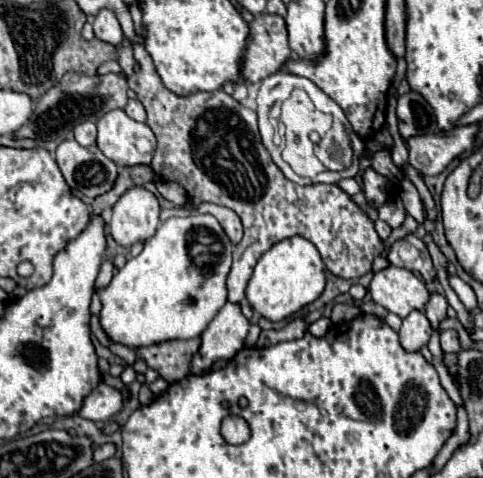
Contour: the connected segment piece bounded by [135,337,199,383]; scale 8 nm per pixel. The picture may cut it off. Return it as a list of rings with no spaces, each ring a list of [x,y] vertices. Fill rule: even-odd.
[[[175,339],[175,341],[163,341],[159,345],[149,347],[137,347],[137,355],[141,355],[149,369],[155,369],[167,383],[181,381],[189,375],[189,361],[193,353],[199,349],[199,339]]]

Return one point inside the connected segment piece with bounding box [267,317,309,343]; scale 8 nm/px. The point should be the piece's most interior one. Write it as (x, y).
(298, 327)

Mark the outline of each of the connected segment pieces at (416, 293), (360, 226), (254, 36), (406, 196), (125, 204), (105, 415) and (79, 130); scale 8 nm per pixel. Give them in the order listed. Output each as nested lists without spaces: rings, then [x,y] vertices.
[[[393,265],[373,275],[369,291],[377,305],[383,305],[401,319],[405,319],[415,309],[425,311],[429,301],[427,285],[411,271]]]
[[[133,45],[133,57],[141,65],[141,71],[133,73],[127,81],[129,87],[137,93],[137,99],[143,103],[147,111],[147,125],[157,137],[157,149],[153,155],[151,169],[165,181],[179,183],[193,205],[201,205],[203,201],[223,205],[233,209],[241,221],[243,221],[243,241],[235,245],[233,249],[233,267],[227,277],[227,289],[229,289],[229,301],[241,303],[245,299],[245,285],[253,273],[255,263],[261,259],[261,255],[271,249],[275,243],[289,239],[293,235],[301,235],[309,239],[317,251],[321,253],[321,259],[337,277],[343,279],[357,279],[371,271],[373,259],[379,257],[385,251],[383,239],[377,235],[373,221],[369,215],[337,185],[307,185],[301,187],[293,181],[289,181],[281,169],[271,161],[267,149],[263,149],[259,129],[257,129],[257,113],[243,107],[239,101],[235,101],[225,91],[215,93],[195,93],[187,97],[179,97],[171,91],[167,91],[159,79],[159,75],[153,69],[151,57],[147,55],[143,45]]]
[[[257,15],[249,23],[249,31],[241,79],[259,83],[275,71],[281,71],[283,65],[293,59],[293,53],[287,41],[285,19],[279,15]]]
[[[405,177],[403,183],[401,183],[401,199],[403,199],[403,205],[405,205],[405,211],[419,223],[423,223],[423,203],[419,199],[419,193],[415,189],[415,185]]]
[[[133,187],[115,203],[109,233],[117,245],[125,249],[139,241],[145,243],[155,235],[159,211],[161,209],[153,193],[143,187]]]
[[[101,383],[93,393],[85,399],[79,415],[91,421],[105,421],[123,409],[125,401],[121,393],[105,383]]]
[[[85,121],[85,123],[79,123],[75,127],[75,141],[79,145],[83,145],[83,147],[95,145],[95,139],[97,139],[97,127],[95,127],[95,123]]]

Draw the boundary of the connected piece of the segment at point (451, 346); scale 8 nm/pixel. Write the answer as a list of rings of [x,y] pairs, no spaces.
[[[455,329],[441,331],[441,349],[443,349],[445,353],[459,353],[459,351],[461,351],[459,335],[457,335]]]

